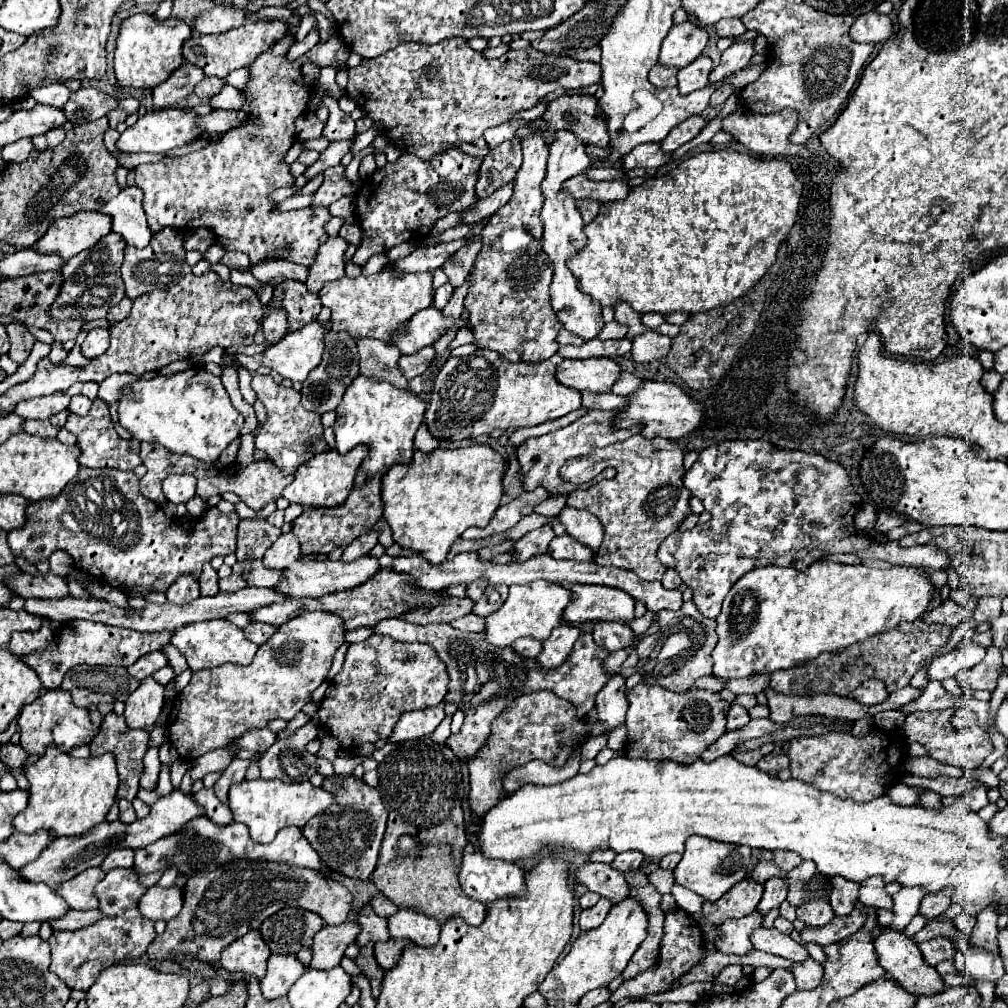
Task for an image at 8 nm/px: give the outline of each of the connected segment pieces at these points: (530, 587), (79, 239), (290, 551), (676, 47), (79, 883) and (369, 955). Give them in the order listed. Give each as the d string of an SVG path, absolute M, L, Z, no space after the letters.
M535 580L521 586L509 586L509 596L505 604L487 616L487 642L493 646L511 646L517 638L535 638L539 642L547 640L551 630L563 624L563 610L571 600L571 590L561 584L553 584L547 580Z
M77 212L67 218L57 218L41 240L37 240L35 250L41 254L59 252L65 260L69 260L81 250L93 248L109 232L111 216L103 212Z
M281 534L265 552L263 564L271 570L285 570L291 562L295 562L301 556L299 552L299 542L297 538L289 534Z
M691 22L675 24L667 38L663 40L659 64L671 68L685 68L703 52L705 46L707 46L705 30L693 26Z
M101 868L83 870L75 878L61 884L57 894L63 896L67 900L67 904L75 910L93 910L93 908L97 908L97 898L93 894L93 888L103 876L105 874Z
M367 946L365 950L361 950L361 954L357 956L355 964L361 968L363 976L367 976L367 978L371 980L373 996L377 998L377 996L379 996L379 986L381 986L381 980L383 980L383 976L385 976L385 970L377 964L375 954L373 954L373 946Z

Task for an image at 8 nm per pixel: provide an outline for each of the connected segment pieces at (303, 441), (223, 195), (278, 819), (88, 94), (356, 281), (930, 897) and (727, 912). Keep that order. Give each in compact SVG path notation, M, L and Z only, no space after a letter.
M255 374L253 376L253 390L257 392L257 398L267 410L267 420L255 438L257 450L263 450L267 454L267 460L271 460L285 476L295 474L295 470L309 462L315 454L321 454L329 450L325 438L323 438L323 424L321 424L321 414L309 412L301 406L301 394L295 392L293 388L285 388L273 382L273 378Z
M333 32L323 46L315 46L311 54L305 54L295 64L285 60L291 44L293 36L285 38L285 42L277 42L269 54L261 54L261 58L257 58L257 62L249 68L251 82L243 92L251 98L251 104L245 112L259 116L259 122L233 128L221 142L215 142L209 148L193 152L185 158L165 156L155 164L139 164L135 168L135 184L145 194L143 208L153 232L165 226L207 226L217 234L217 242L223 248L247 252L251 264L261 262L273 250L283 246L289 248L285 260L303 266L313 262L317 248L329 238L323 228L331 218L329 210L307 206L293 212L271 212L273 202L267 200L267 194L275 188L293 184L293 176L289 166L283 164L283 156L295 142L293 122L307 110L307 98L311 96L311 88L305 86L299 68L305 60L315 62L319 68L337 66L335 52L343 44L343 38Z
M263 778L233 784L227 800L233 812L233 820L247 824L249 834L255 842L271 842L275 834L285 826L303 828L315 814L327 810L333 802L335 802L333 794L325 792L323 788L315 788L311 782L287 784L281 780L263 780Z
M81 88L71 94L67 104L63 106L63 112L73 124L81 122L93 122L101 116L107 116L107 112L117 108L117 98L111 94L105 94L99 88Z
M391 266L373 274L349 278L343 276L337 282L329 282L323 290L319 290L323 306L331 308L333 328L341 328L349 332L355 340L361 338L379 338L389 342L393 330L399 324L407 322L415 312L431 306L433 302L433 274L431 272L401 272Z
M943 888L939 892L931 892L927 894L923 900L921 900L921 908L919 912L929 920L929 918L935 918L939 914L943 914L947 910L947 906L951 904L951 898L953 898L953 888Z
M755 880L739 882L737 886L733 886L733 890L729 890L729 894L725 894L725 898L713 904L703 902L703 916L715 926L723 924L727 918L749 916L755 912L761 894L763 894L763 886L757 884Z

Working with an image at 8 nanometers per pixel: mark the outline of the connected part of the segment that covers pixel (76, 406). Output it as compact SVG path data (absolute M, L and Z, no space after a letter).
M73 396L71 398L71 404L69 404L69 410L79 414L79 416L85 416L91 408L91 402L85 398L85 396Z

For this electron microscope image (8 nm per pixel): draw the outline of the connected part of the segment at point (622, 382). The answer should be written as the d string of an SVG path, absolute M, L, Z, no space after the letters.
M623 372L621 374L621 378L617 380L617 384L613 386L613 394L635 394L641 386L645 384L645 380L643 378L639 378L639 376L635 376L635 374L629 374L629 372Z

